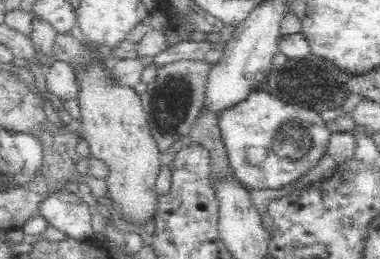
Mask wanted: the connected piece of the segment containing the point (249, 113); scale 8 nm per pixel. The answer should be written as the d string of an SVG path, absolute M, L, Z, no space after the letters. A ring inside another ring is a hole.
M254 90L248 98L218 117L220 141L227 152L232 177L247 190L278 190L300 180L327 153L331 132L320 113L300 105L284 104L263 90Z

